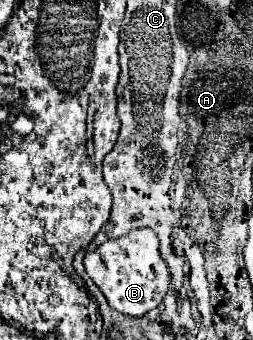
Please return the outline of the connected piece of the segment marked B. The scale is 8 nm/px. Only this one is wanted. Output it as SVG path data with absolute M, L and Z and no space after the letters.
M150 228L132 230L118 240L104 242L94 252L84 256L84 268L106 296L110 308L128 316L144 316L148 310L156 308L170 284L168 268L158 252L158 238Z

